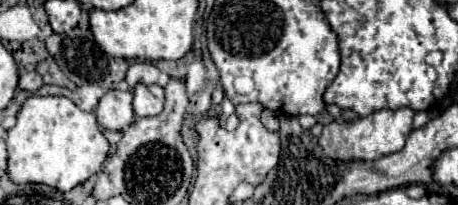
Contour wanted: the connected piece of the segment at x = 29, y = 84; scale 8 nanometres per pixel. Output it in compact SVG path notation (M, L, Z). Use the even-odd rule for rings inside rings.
M31 71L19 79L19 89L23 89L23 91L37 91L41 85L43 85L43 81L37 71Z

